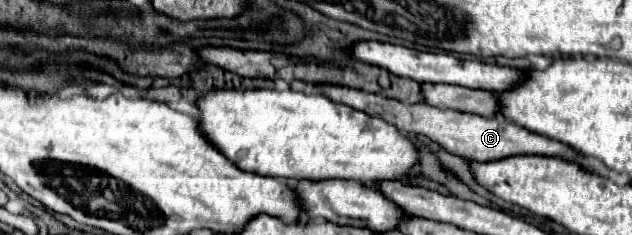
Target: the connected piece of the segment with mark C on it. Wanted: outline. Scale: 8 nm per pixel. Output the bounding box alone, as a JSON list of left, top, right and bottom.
[313,85,581,161]

